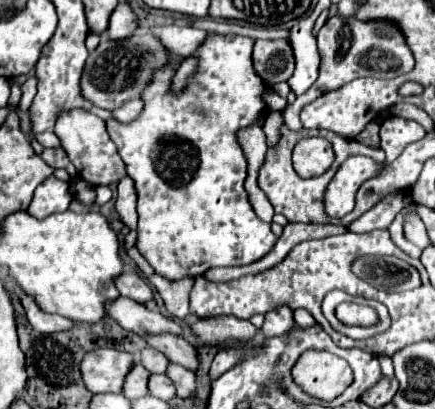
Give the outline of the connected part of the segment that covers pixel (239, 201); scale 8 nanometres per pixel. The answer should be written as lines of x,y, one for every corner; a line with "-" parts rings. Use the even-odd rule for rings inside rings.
209,36
195,52
195,56
199,56
199,68
179,96
169,92
173,70
165,66
165,70
157,70
157,74
153,74
153,82
143,94
145,110
141,118
131,124
115,120
107,122
109,136
125,162
127,174
135,180
139,194
137,248
153,270
167,280
195,278
217,266
251,264
263,258
277,242
277,236
271,232
271,224
259,220
247,200
247,192
243,188
247,160
235,140
237,130
251,124
263,124
265,116
265,102
261,98
265,82
257,78
257,72
251,66
251,50
251,38

